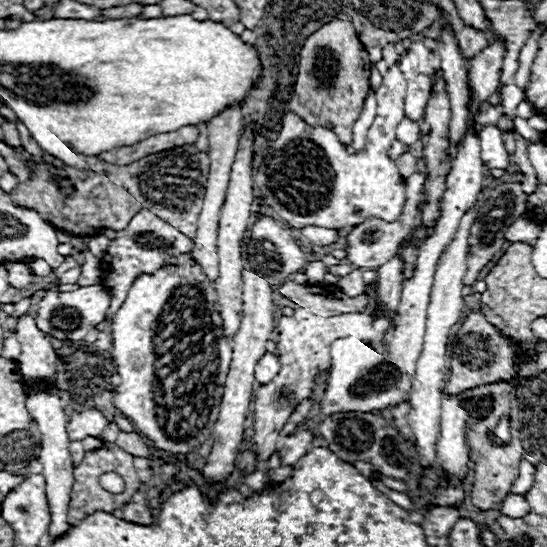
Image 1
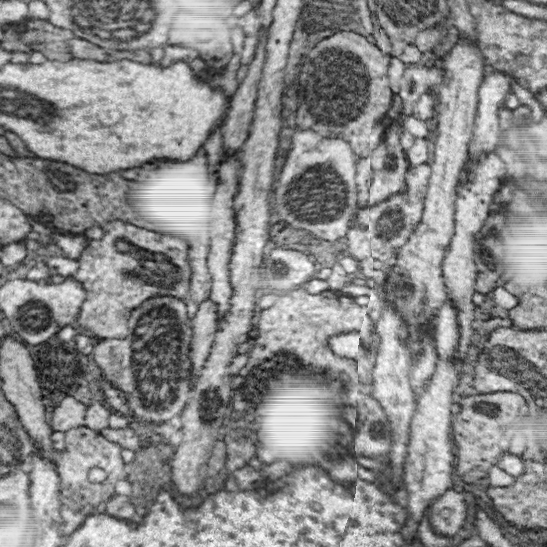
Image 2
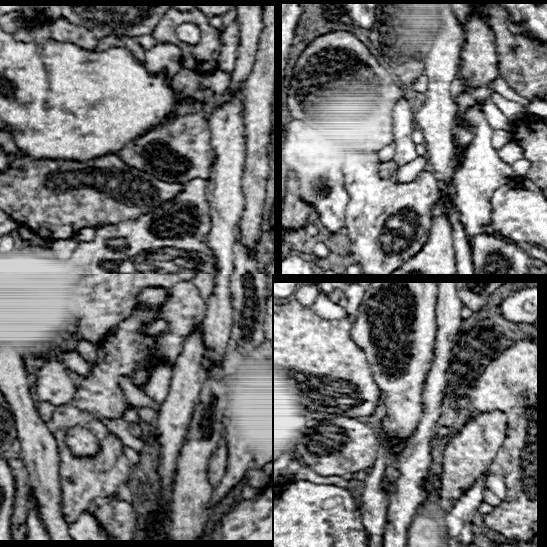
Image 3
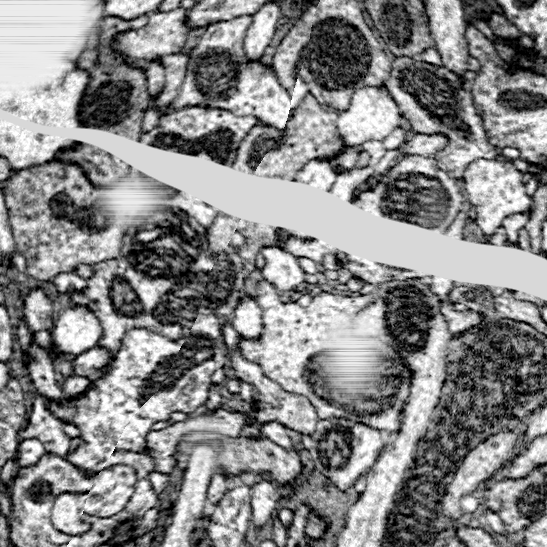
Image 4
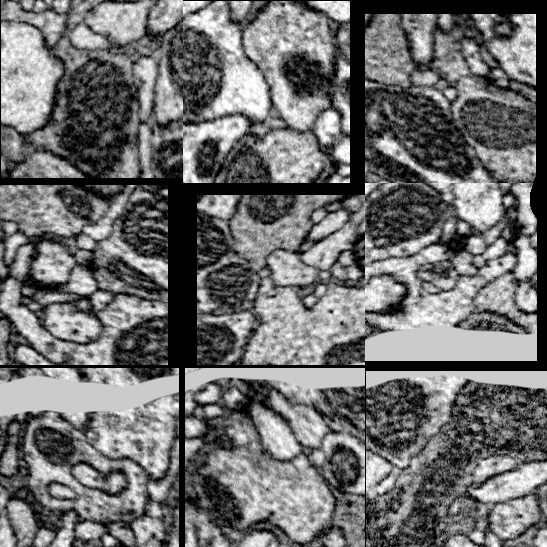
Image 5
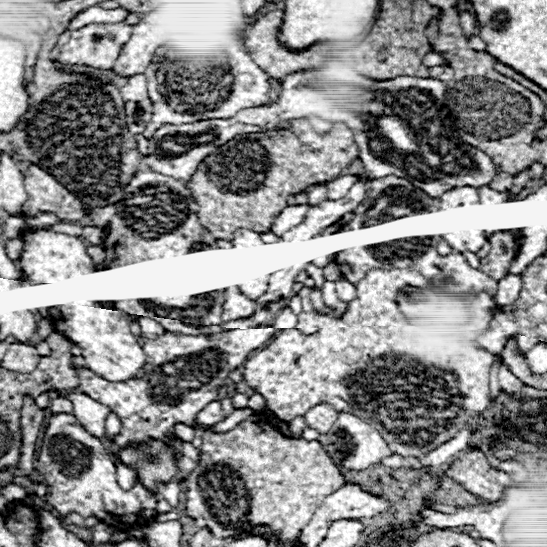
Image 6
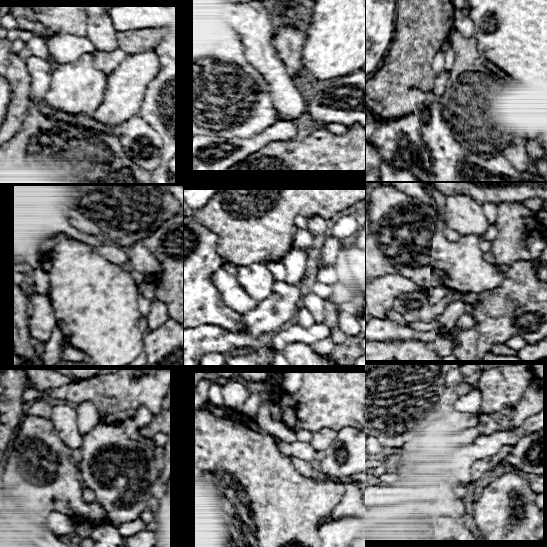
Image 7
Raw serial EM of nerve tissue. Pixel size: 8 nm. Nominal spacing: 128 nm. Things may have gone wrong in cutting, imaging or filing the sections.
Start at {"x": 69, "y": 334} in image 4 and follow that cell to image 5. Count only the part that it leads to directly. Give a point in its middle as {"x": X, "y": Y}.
{"x": 82, "y": 284}

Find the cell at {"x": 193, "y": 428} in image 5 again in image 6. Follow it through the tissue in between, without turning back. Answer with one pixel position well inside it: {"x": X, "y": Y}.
{"x": 237, "y": 415}

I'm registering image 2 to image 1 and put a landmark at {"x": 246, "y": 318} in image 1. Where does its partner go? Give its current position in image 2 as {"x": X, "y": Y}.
{"x": 226, "y": 316}

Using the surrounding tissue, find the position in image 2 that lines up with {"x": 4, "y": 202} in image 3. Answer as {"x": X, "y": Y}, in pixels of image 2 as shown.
{"x": 15, "y": 203}

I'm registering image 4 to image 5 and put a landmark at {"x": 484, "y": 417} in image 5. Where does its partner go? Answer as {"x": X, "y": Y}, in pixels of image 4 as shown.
{"x": 491, "y": 392}

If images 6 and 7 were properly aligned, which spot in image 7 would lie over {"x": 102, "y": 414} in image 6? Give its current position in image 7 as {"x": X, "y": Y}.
{"x": 77, "y": 417}

